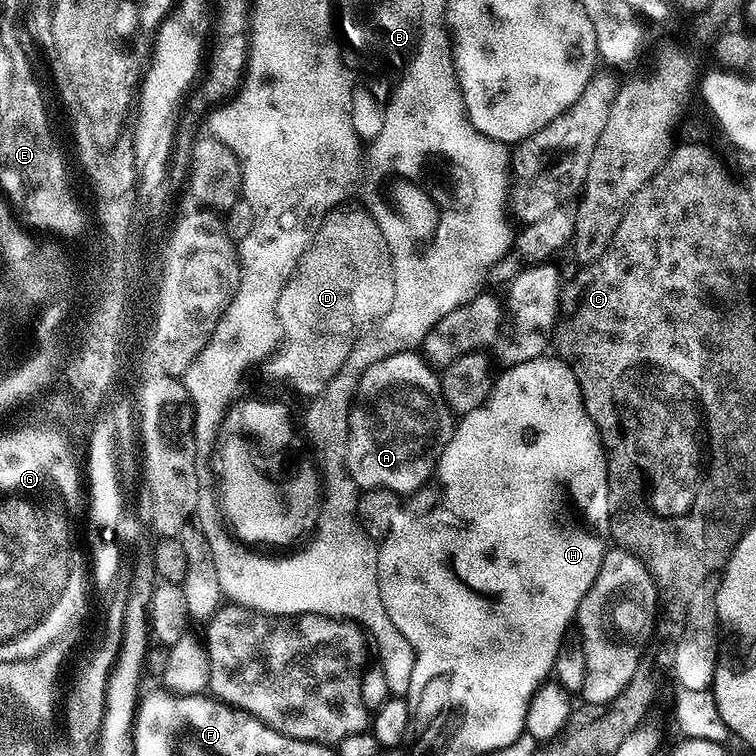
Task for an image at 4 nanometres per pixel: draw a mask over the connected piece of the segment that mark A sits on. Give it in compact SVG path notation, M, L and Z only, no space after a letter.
M419 351L399 352L390 358L382 358L382 362L374 362L374 366L362 374L352 408L348 411L348 445L344 463L348 465L357 489L385 488L407 498L423 488L433 479L442 450L446 450L456 431L456 421L457 417L442 394L437 369Z

